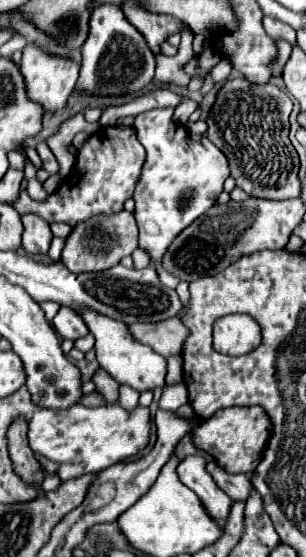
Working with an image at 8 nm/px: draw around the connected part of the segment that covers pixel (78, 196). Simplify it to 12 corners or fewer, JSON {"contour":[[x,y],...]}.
{"contour":[[100,128],[44,202],[16,210],[72,228],[118,214],[146,152],[134,128]]}

